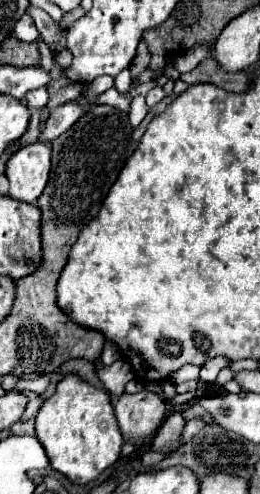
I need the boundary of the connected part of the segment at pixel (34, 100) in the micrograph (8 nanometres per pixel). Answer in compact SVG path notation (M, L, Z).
M42 86L40 90L34 90L34 92L26 94L26 100L28 100L28 106L30 106L30 108L44 108L46 102L48 102L48 92L46 92L46 88Z

